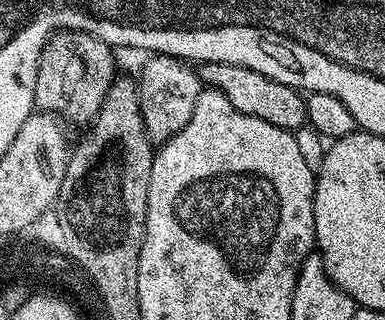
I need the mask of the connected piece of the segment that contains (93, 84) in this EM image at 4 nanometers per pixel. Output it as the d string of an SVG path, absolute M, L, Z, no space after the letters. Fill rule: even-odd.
M55 31L42 48L42 56L38 60L38 76L34 84L35 109L65 114L72 122L87 123L90 112L100 109L112 81L118 77L116 58L112 54L115 54L113 47L86 32Z

